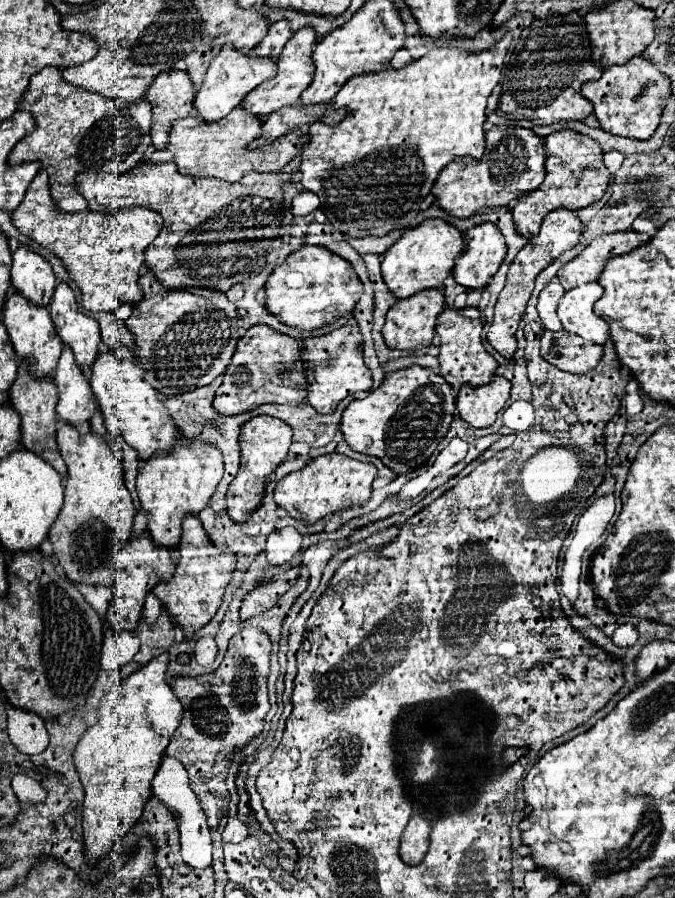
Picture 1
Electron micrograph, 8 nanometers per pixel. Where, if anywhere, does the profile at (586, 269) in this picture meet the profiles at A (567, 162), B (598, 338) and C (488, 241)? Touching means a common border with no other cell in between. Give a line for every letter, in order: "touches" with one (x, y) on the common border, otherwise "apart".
A: apart
B: touches (581, 284)
C: apart

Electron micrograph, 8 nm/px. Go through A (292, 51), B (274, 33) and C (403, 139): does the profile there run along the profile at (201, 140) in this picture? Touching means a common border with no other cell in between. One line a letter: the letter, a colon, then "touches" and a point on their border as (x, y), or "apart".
A: touches (250, 112)
B: apart
C: touches (307, 141)

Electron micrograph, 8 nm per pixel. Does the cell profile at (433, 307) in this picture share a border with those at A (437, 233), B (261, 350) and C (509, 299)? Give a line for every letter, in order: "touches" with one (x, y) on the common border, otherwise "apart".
A: touches (419, 292)
B: apart
C: apart

